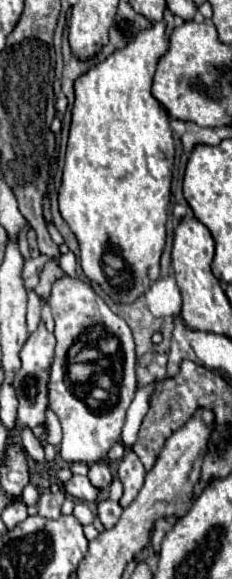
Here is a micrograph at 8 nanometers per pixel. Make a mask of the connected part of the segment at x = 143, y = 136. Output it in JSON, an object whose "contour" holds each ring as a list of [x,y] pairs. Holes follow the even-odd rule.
{"contour":[[[162,19],[150,30],[142,30],[126,48],[116,50],[76,80],[76,102],[72,106],[66,164],[58,192],[60,214],[80,244],[80,266],[86,278],[96,282],[102,292],[118,304],[134,304],[160,278],[160,256],[166,244],[166,208],[170,202],[174,138],[166,112],[160,108],[150,90],[156,64],[166,54],[174,28],[164,24]],[[110,250],[114,250],[128,264],[122,266],[122,282],[120,274],[116,274],[118,284],[114,284],[116,278],[106,272],[108,266],[104,264],[104,256]]]}

